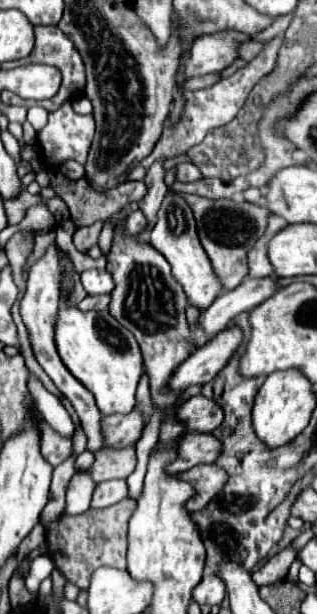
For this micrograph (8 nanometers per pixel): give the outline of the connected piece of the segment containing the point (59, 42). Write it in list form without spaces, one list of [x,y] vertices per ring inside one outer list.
[[[35,26],[35,48],[27,58],[21,60],[21,64],[49,64],[49,66],[55,66],[61,72],[63,82],[61,82],[59,92],[51,100],[39,102],[39,106],[43,106],[49,112],[57,110],[65,100],[75,100],[75,98],[83,96],[83,92],[85,92],[85,66],[83,66],[83,60],[79,56],[77,48],[73,46],[73,42],[57,26]]]

